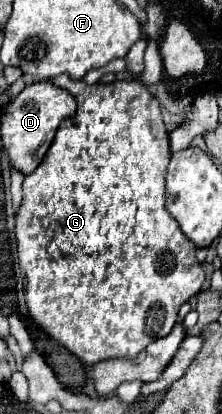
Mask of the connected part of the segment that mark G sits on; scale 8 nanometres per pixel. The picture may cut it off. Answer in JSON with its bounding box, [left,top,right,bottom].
[16,75,206,365]

